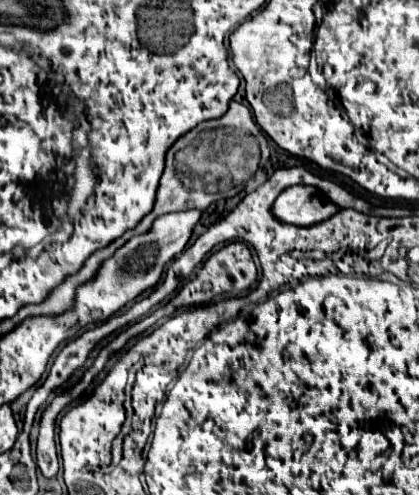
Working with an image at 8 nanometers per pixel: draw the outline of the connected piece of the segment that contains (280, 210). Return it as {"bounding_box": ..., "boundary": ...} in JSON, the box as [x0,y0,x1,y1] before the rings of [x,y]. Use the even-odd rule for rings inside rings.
{"bounding_box":[272,185,338,227],"boundary":[[[294,185],[284,189],[272,205],[272,215],[280,223],[298,227],[310,227],[314,223],[320,223],[322,219],[334,215],[334,211],[338,211],[338,207],[326,201],[326,197],[322,197],[310,185]]]}

